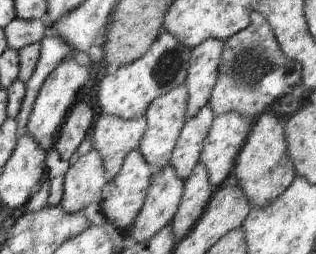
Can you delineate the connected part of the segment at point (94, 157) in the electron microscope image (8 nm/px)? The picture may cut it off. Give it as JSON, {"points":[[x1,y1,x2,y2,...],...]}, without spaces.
{"points":[[93,149,77,157,63,180,64,192,60,205,68,214,81,212,91,203,103,202,101,191,109,180,103,156]]}

